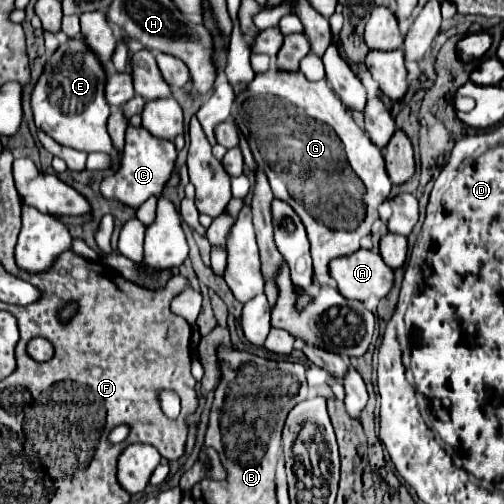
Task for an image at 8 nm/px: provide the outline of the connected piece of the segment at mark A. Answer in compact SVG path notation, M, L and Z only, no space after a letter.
M358 249L346 257L330 261L330 277L346 299L366 301L370 297L386 297L394 283L392 269L378 257L378 253Z

